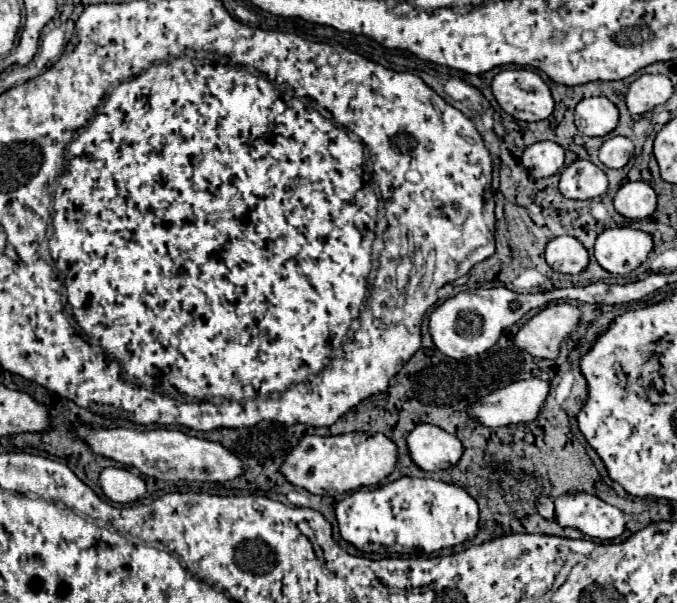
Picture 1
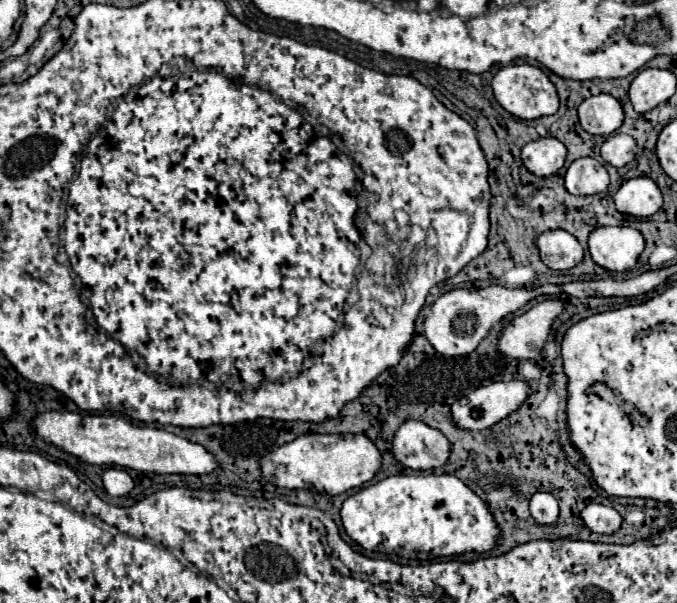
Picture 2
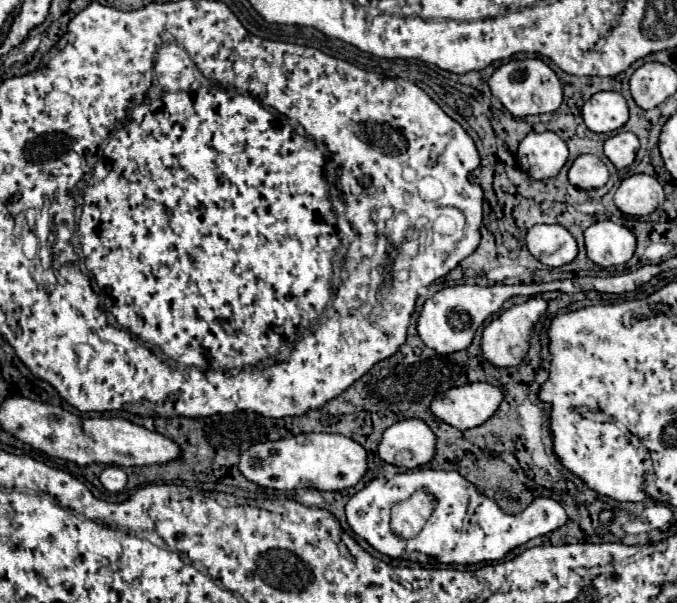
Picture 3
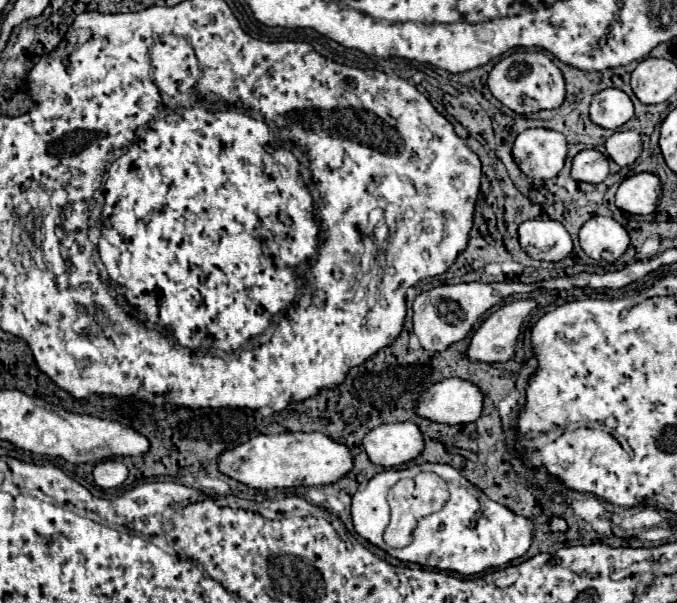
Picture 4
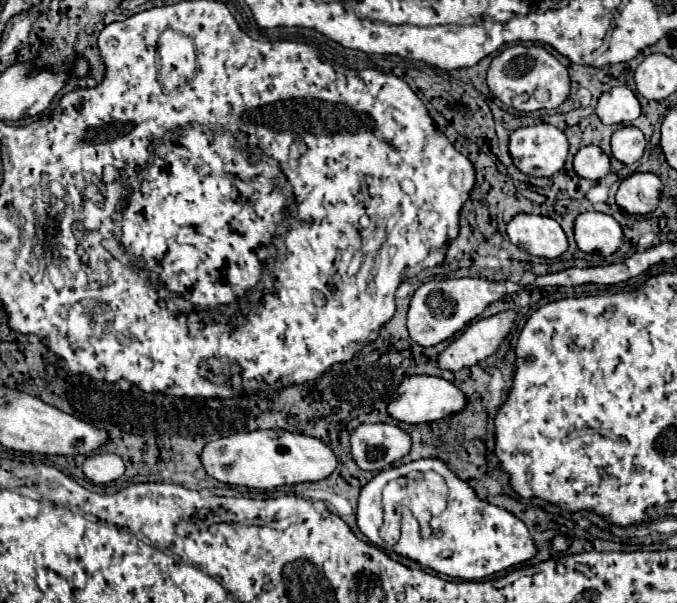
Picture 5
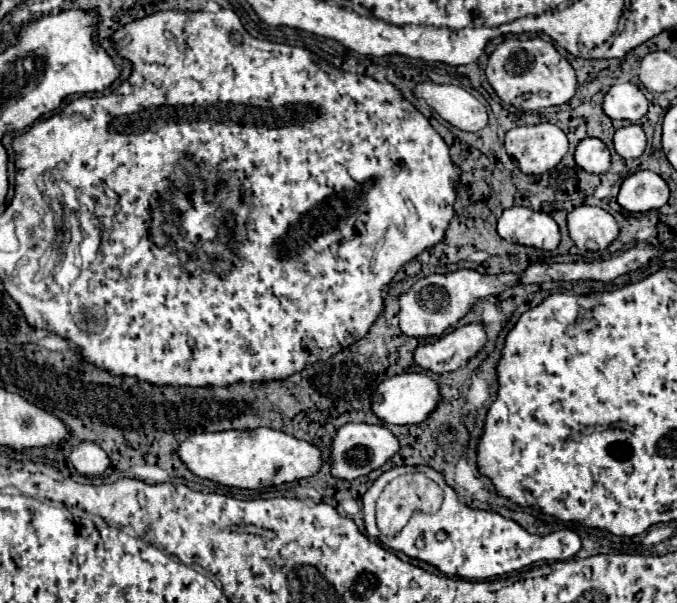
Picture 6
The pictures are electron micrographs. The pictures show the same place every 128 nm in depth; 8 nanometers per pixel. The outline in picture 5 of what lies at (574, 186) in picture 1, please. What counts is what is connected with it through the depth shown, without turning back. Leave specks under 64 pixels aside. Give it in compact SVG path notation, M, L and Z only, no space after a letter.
M584 146L574 156L574 170L582 178L600 180L610 172L610 158L600 150L600 146Z

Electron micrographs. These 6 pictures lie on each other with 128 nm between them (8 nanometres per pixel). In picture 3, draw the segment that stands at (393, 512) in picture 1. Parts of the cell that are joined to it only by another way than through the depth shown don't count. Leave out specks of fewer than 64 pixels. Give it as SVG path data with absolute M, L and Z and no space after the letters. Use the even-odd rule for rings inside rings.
M418 468L394 474L392 478L374 478L348 500L346 520L350 528L380 554L412 560L424 568L438 568L502 560L510 550L524 546L528 540L562 528L566 524L566 512L562 504L552 498L536 498L522 514L512 516L500 510L494 500L478 492L478 488L458 472ZM418 488L430 490L438 498L438 506L418 538L400 540L390 532L390 508L394 502L408 498Z

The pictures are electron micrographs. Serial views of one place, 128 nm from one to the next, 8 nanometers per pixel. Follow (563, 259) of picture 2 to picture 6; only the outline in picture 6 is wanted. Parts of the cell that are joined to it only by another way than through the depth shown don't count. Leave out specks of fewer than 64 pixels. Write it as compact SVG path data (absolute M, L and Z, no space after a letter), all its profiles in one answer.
M512 206L502 212L498 218L498 234L506 242L542 250L554 250L560 242L558 224L548 214L524 206Z

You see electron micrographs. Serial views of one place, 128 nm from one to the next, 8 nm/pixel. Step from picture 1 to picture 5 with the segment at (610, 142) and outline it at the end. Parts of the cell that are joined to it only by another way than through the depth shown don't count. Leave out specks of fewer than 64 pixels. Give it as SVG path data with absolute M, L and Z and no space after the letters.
M624 126L612 134L612 156L626 166L634 164L644 154L644 134L634 126Z

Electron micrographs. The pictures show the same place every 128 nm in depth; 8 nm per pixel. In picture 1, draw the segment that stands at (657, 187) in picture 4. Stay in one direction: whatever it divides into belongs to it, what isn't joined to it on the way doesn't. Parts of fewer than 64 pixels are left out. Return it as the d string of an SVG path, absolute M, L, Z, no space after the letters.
M626 182L614 196L614 208L624 218L648 218L656 210L656 192L646 182Z

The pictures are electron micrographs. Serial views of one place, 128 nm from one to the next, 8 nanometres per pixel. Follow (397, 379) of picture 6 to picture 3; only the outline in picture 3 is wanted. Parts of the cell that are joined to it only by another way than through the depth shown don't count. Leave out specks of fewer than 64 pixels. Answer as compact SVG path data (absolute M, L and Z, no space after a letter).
M486 382L448 388L432 400L430 410L446 424L468 430L484 424L500 406L502 392Z

